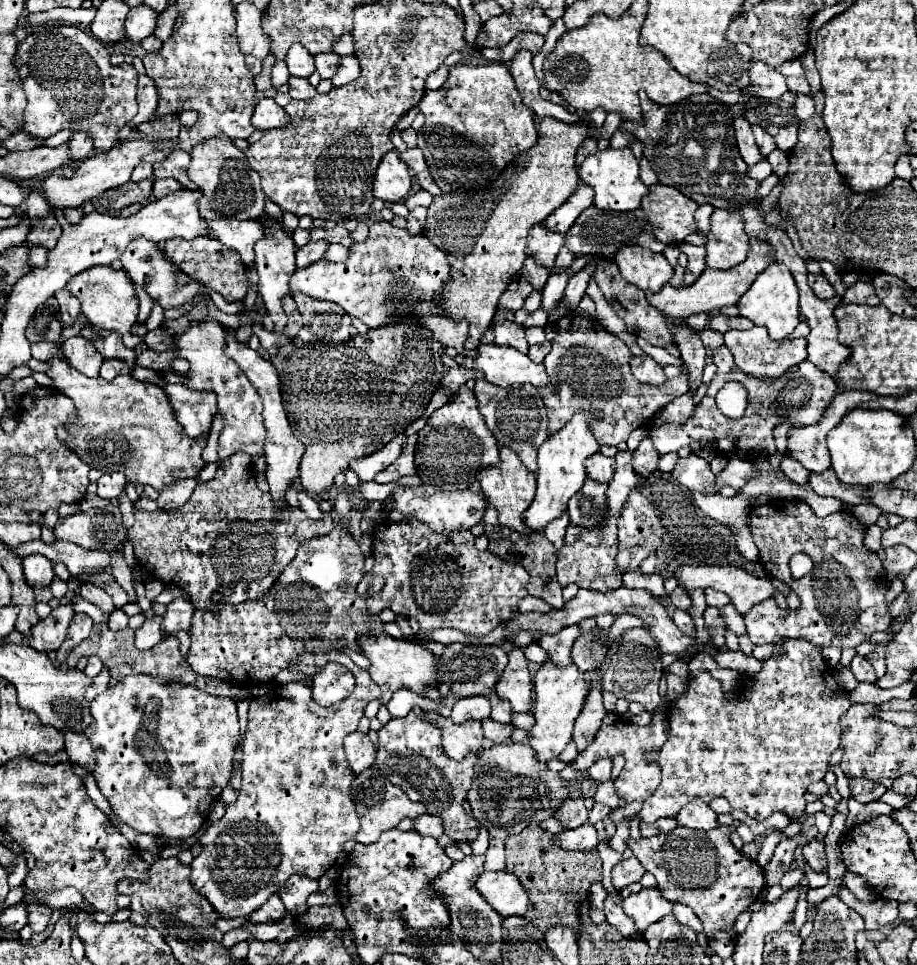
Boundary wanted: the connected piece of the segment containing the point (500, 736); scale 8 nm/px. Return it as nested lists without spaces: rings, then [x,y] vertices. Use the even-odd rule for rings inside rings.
[[[483,719],[483,733],[487,739],[491,739],[493,743],[503,743],[511,733],[513,733],[513,725],[503,725],[503,723],[495,723],[491,719]]]

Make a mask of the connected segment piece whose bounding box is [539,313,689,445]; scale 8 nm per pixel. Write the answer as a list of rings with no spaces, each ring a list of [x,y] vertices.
[[[575,313],[571,315],[571,321],[569,317],[559,321],[553,349],[543,361],[551,383],[539,389],[539,395],[547,407],[551,433],[559,431],[579,409],[599,409],[603,411],[605,421],[595,421],[595,439],[603,445],[619,445],[627,441],[633,429],[647,425],[647,419],[651,419],[663,405],[689,391],[689,381],[683,373],[667,379],[659,387],[639,385],[639,381],[635,381],[631,375],[629,363],[619,363],[617,355],[631,355],[631,351],[601,323],[579,317]]]

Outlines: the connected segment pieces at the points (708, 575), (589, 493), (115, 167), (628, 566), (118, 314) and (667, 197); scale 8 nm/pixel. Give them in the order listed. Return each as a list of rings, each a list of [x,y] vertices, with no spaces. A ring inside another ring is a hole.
[[[677,565],[673,571],[673,577],[677,579],[677,583],[681,585],[681,589],[685,589],[687,593],[693,593],[695,589],[715,589],[715,591],[723,591],[731,597],[731,603],[735,605],[735,609],[745,615],[755,603],[765,601],[767,597],[773,597],[773,585],[767,579],[755,577],[753,573],[741,569],[741,567],[721,567],[721,565]]]
[[[587,479],[569,501],[571,523],[585,529],[597,529],[607,517],[607,485]]]
[[[133,139],[133,141],[121,141],[121,143],[115,145],[113,149],[105,151],[105,153],[99,153],[99,155],[93,155],[93,157],[81,161],[71,179],[63,179],[59,175],[45,177],[43,191],[45,191],[45,199],[49,201],[49,205],[53,209],[79,207],[79,205],[83,205],[83,201],[93,199],[107,189],[113,189],[113,187],[119,187],[119,185],[127,183],[131,171],[143,161],[143,157],[155,151],[155,143],[149,141],[149,139]]]
[[[631,491],[631,495],[627,497],[627,503],[623,505],[621,517],[619,517],[619,553],[617,553],[619,573],[635,571],[641,565],[641,561],[657,553],[661,545],[663,545],[663,527],[659,523],[653,503],[639,491]]]
[[[111,266],[91,267],[87,269],[87,273],[79,273],[69,281],[69,293],[79,299],[81,311],[91,325],[121,333],[123,342],[131,349],[139,344],[139,338],[131,335],[131,325],[137,321],[139,299],[133,293],[133,282],[125,269],[115,270]]]
[[[651,185],[649,195],[643,199],[641,209],[651,225],[651,231],[659,241],[679,247],[689,233],[697,229],[695,211],[699,205],[689,197],[683,197],[673,187],[667,185]]]

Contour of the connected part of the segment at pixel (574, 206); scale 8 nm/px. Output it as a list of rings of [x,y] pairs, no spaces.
[[[579,185],[577,191],[559,207],[551,217],[547,217],[545,227],[551,231],[567,233],[567,229],[575,223],[575,219],[589,207],[593,205],[593,189],[589,185]]]

